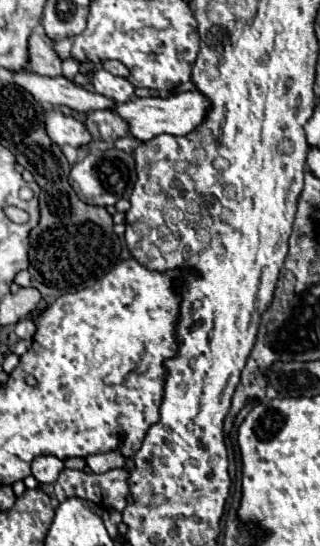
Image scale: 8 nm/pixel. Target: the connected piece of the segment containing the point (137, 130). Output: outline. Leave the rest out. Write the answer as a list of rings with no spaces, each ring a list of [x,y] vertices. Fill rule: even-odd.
[[[189,91],[189,93],[171,95],[171,97],[145,97],[129,103],[119,103],[113,111],[127,121],[133,137],[137,137],[139,141],[151,141],[161,133],[167,133],[167,135],[191,133],[197,125],[203,123],[205,115],[211,111],[211,101],[199,91]]]

